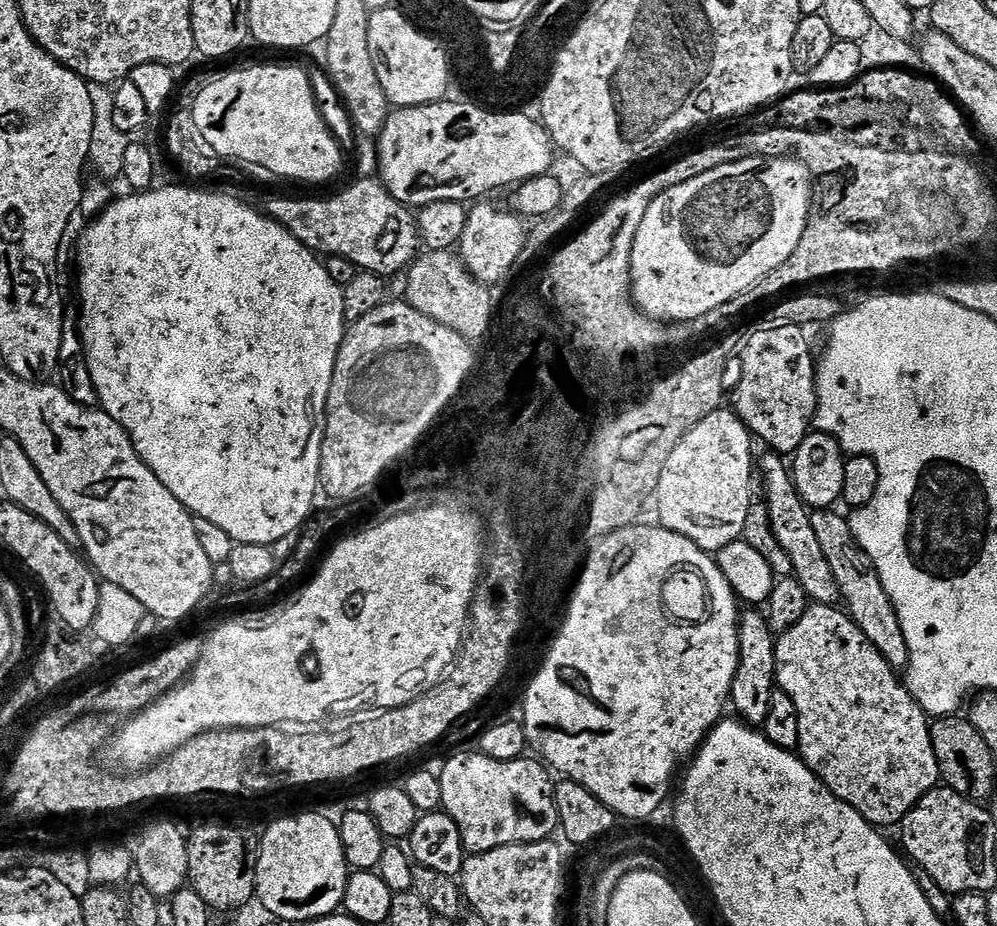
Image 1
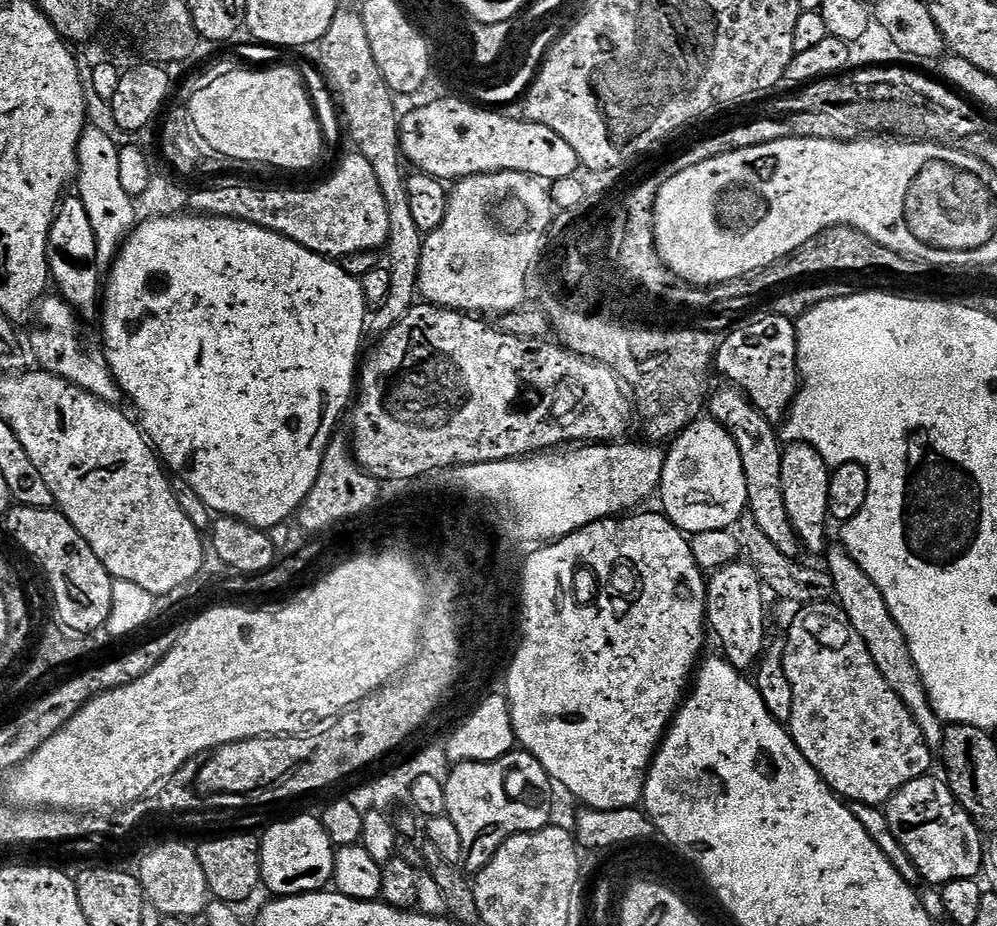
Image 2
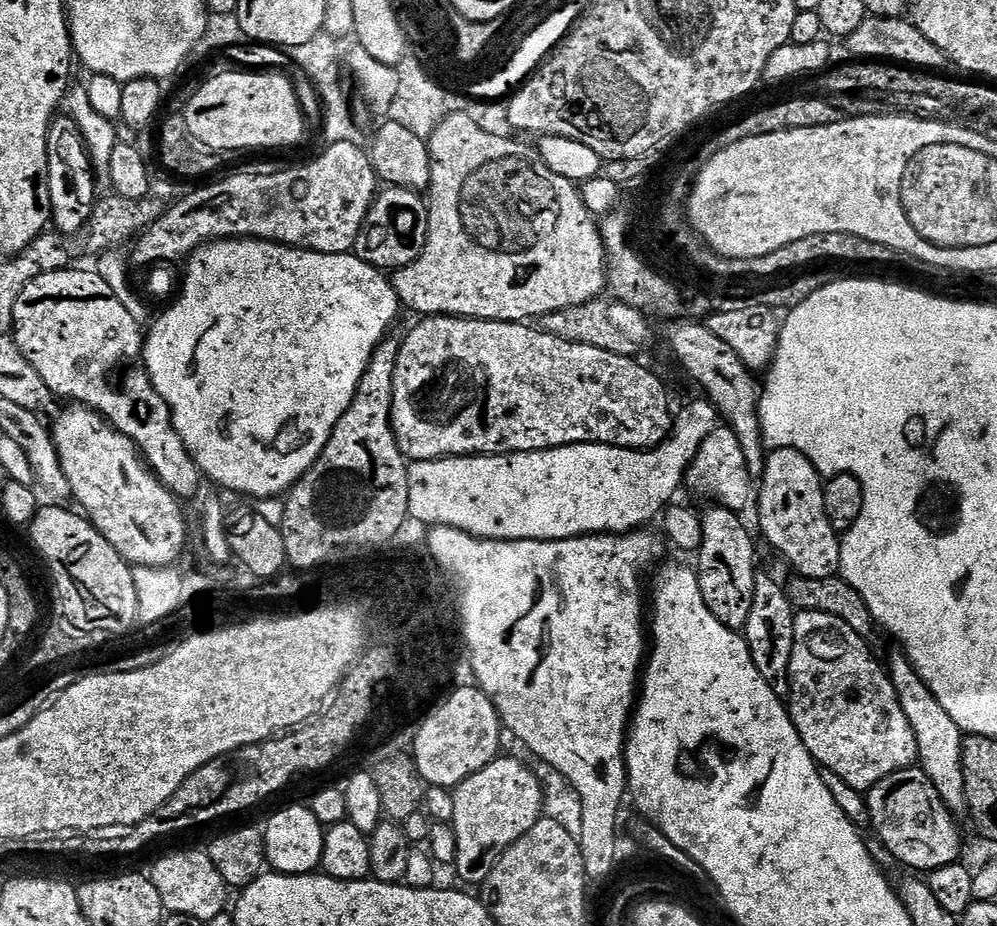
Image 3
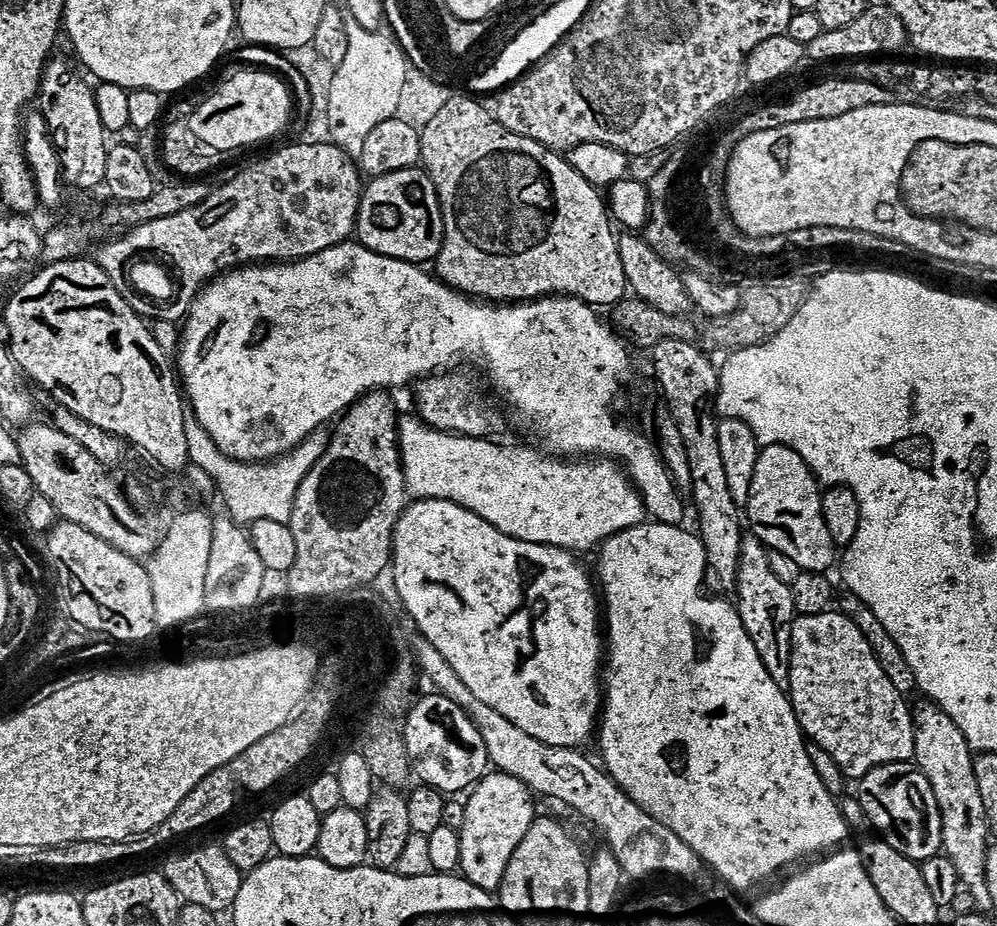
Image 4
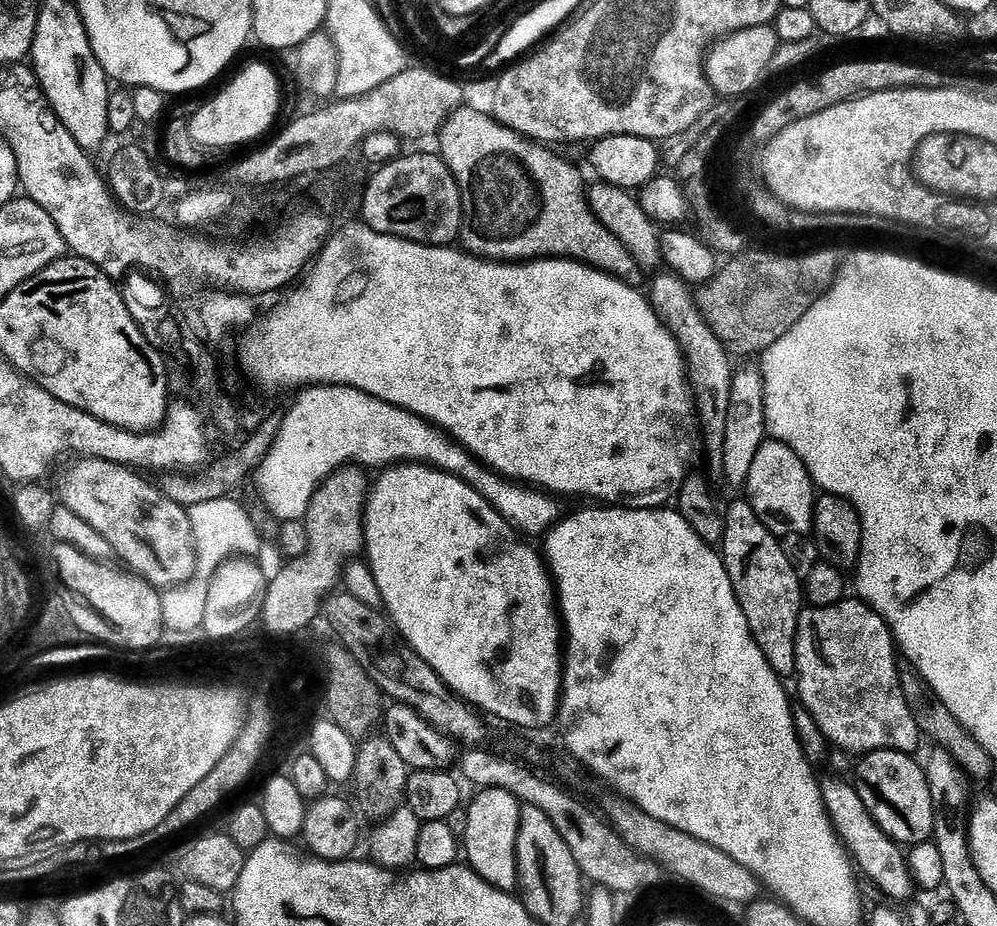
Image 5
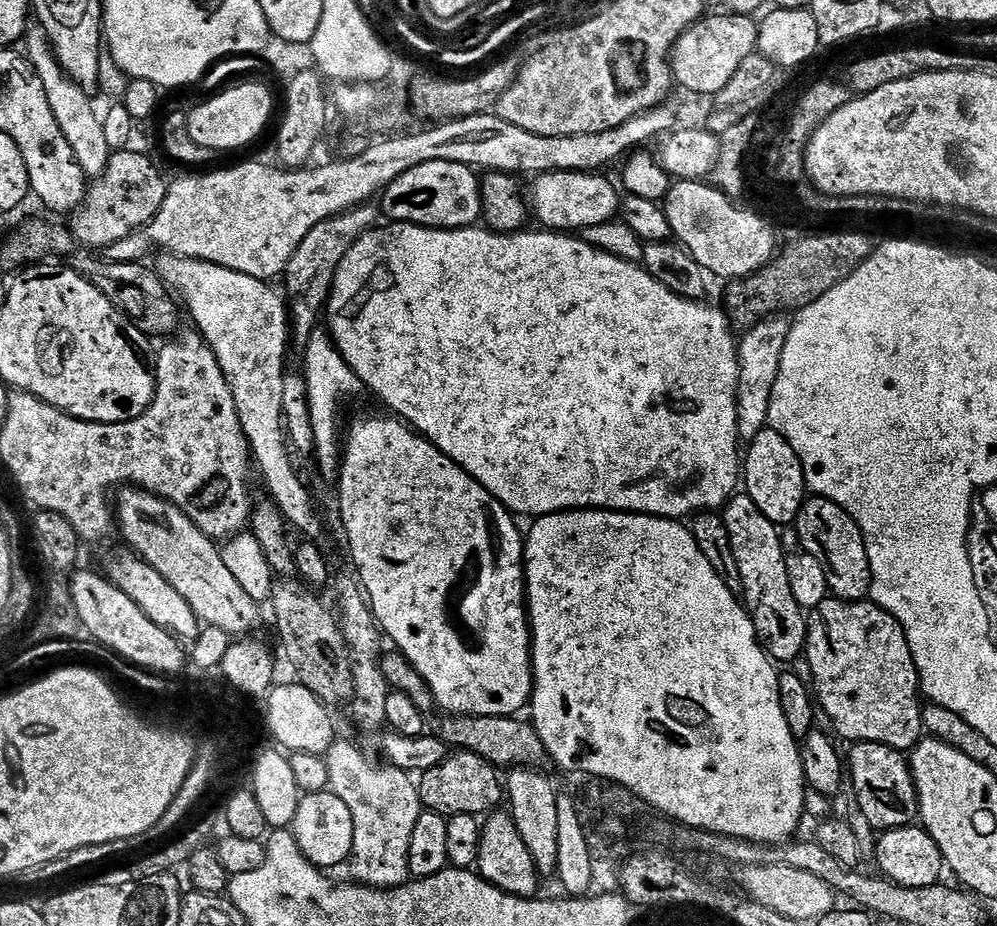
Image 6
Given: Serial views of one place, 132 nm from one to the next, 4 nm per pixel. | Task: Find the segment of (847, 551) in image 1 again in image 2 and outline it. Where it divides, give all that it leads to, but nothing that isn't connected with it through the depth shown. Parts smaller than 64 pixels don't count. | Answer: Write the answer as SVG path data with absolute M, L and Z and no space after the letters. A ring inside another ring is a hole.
M842 546L831 548L827 549L826 557L828 556L828 576L832 579L833 590L836 591L835 603L840 605L840 611L844 613L850 626L854 626L854 630L858 630L858 638L862 638L862 642L866 642L866 650L870 650L870 658L874 658L874 666L878 666L878 674L882 674L882 678L886 678L890 690L894 690L894 694L898 694L900 701L908 708L909 714L914 718L914 722L920 733L924 735L924 740L929 748L939 749L944 742L945 725L932 709L932 703L926 694L926 686L922 682L922 674L918 674L918 666L914 666L914 654L910 654L906 634L902 634L898 622L894 622L894 618L890 614L890 606L886 606L886 598L882 598L882 590L878 590L878 586L874 586L870 574L866 574L866 570L862 570L862 566L858 566L858 562L845 548Z

